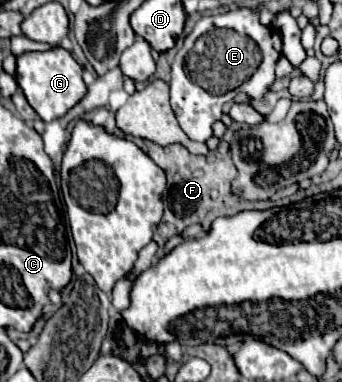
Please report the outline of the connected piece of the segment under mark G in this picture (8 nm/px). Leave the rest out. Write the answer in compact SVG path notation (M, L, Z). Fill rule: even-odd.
M54 48L48 52L26 52L18 56L16 62L18 62L16 82L20 90L24 92L26 100L30 102L30 106L34 108L34 112L44 122L62 118L86 94L86 84L82 80L82 68L72 58L72 54L64 48Z

